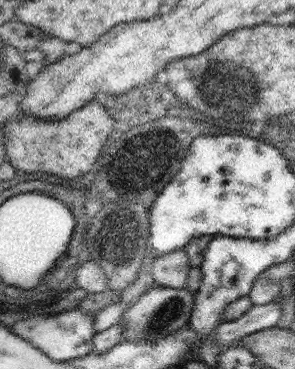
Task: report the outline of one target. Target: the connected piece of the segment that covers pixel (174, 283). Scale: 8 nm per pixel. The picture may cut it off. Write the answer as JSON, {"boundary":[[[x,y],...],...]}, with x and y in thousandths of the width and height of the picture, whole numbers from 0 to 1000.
{"boundary":[[[620,675],[525,696],[512,718],[525,778],[546,783],[620,783],[634,762],[634,734],[641,734],[641,707]]]}

